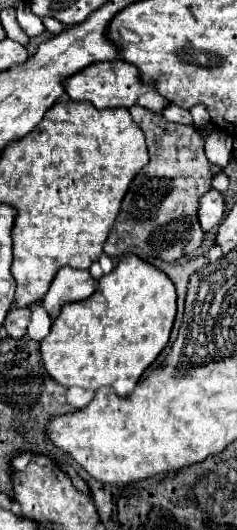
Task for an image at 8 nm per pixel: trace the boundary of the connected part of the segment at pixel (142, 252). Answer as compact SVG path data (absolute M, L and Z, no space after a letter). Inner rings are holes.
M134 106L130 114L146 136L150 162L132 180L104 244L104 254L112 258L136 254L142 260L158 258L162 262L176 262L178 258L196 252L202 244L204 232L196 222L196 202L212 188L212 176L218 174L220 168L208 162L204 140L192 126L168 122L164 116L152 114L140 106ZM128 248L138 252L128 252Z

